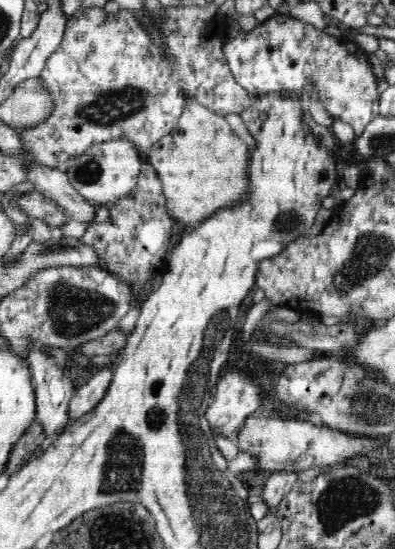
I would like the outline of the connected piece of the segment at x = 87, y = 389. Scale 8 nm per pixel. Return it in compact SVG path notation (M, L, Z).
M111 366L105 367L74 391L69 401L69 420L77 421L82 415L89 413L95 405L99 405L99 401L107 395L111 377L113 377Z

